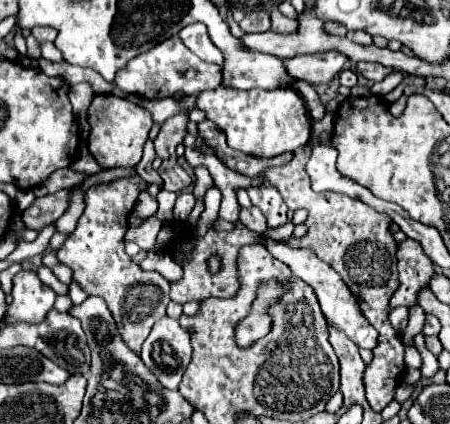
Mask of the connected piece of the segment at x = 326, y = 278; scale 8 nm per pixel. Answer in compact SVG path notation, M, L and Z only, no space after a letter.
M267 239L267 249L271 251L271 255L275 255L275 259L287 263L297 277L301 277L303 281L307 281L313 287L313 291L319 299L321 311L323 311L323 315L325 315L325 319L331 327L345 333L357 347L363 347L363 349L373 349L375 347L377 331L367 323L367 319L363 319L363 315L359 311L359 305L357 305L357 299L351 295L351 291L339 279L339 275L331 267L327 267L327 263L323 263L321 259L311 255L311 251L307 251L307 249L291 249L291 247L287 247L283 243L277 243L277 241L271 241L271 239Z

